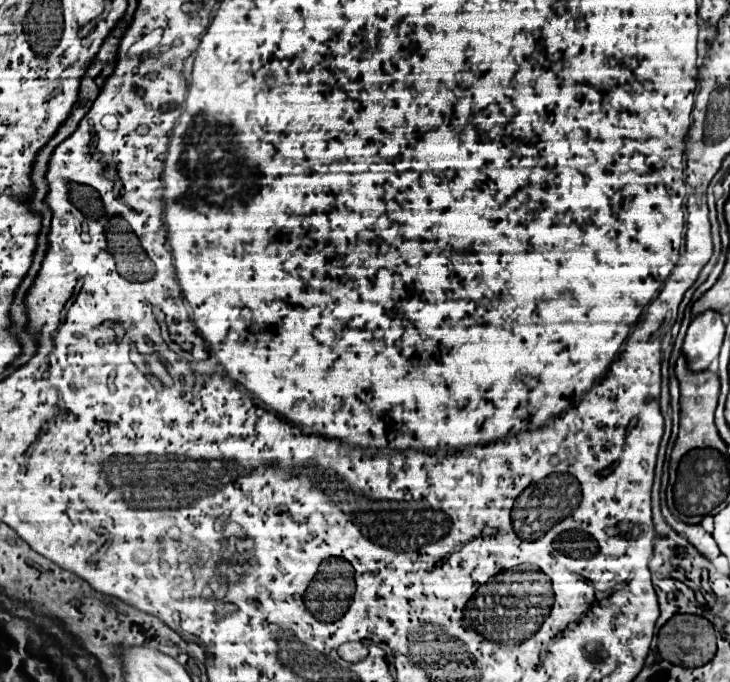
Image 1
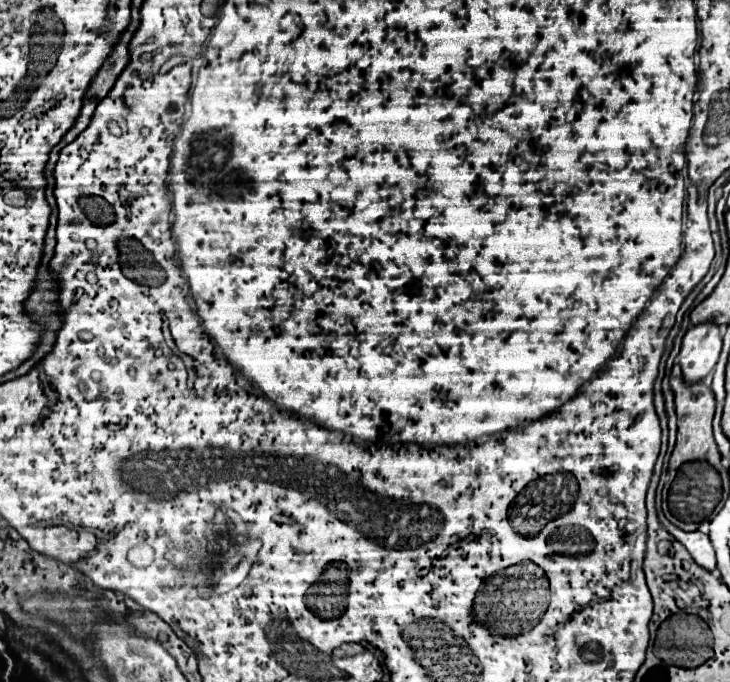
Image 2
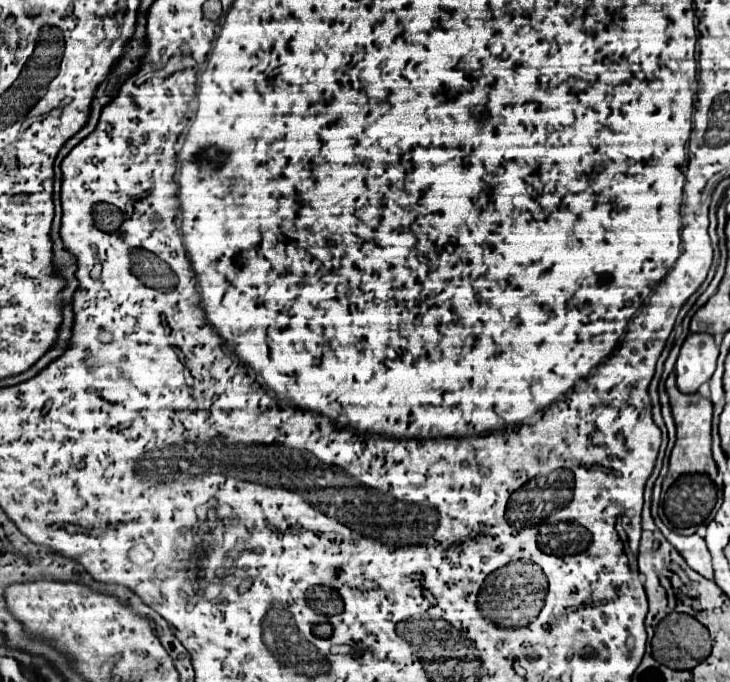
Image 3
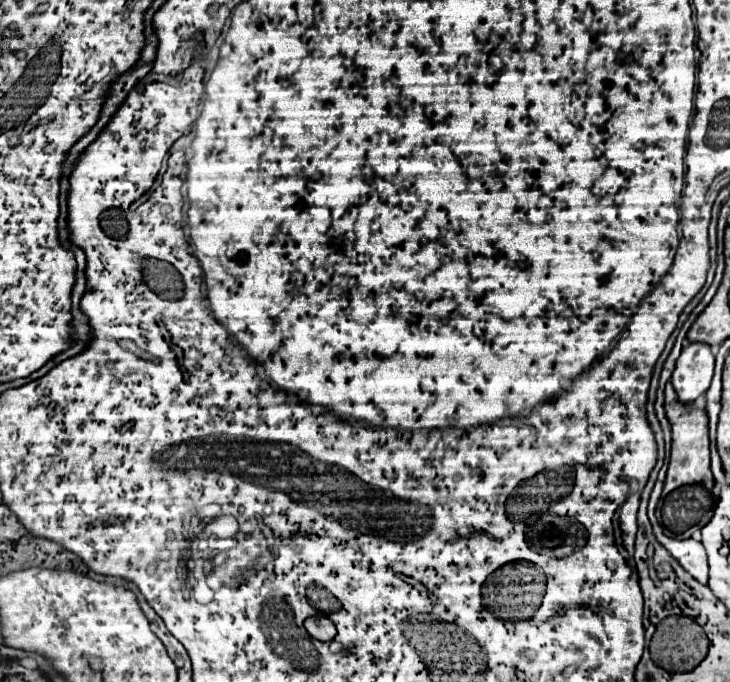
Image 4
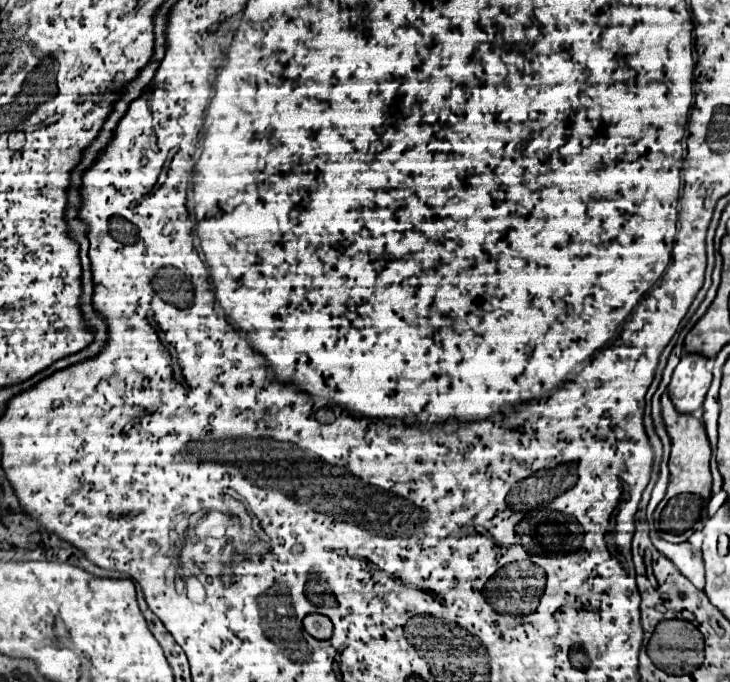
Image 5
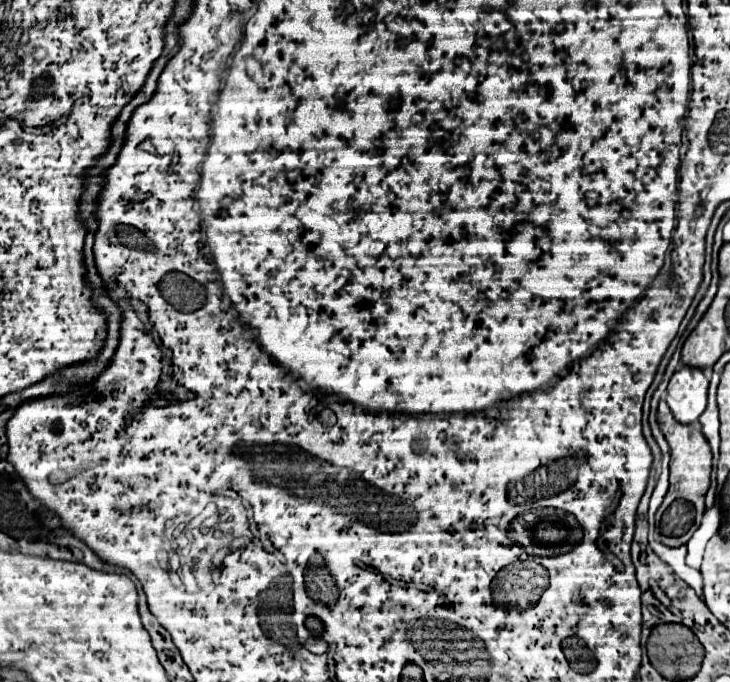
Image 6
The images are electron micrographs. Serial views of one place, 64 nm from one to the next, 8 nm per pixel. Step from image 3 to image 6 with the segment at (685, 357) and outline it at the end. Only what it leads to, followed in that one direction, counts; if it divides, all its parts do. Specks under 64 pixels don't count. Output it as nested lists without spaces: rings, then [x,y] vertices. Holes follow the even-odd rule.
[[[682,366],[670,380],[666,402],[680,424],[694,424],[706,408],[708,378],[704,370]]]

